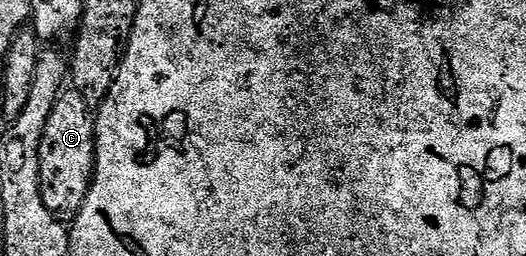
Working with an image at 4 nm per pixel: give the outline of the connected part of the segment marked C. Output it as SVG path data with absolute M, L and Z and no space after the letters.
M74 90L61 91L58 102L54 102L54 110L50 110L50 118L46 122L46 130L42 134L40 147L40 189L42 202L46 202L46 210L54 214L66 226L71 225L86 202L86 194L92 185L92 175L96 173L96 120L94 109Z

